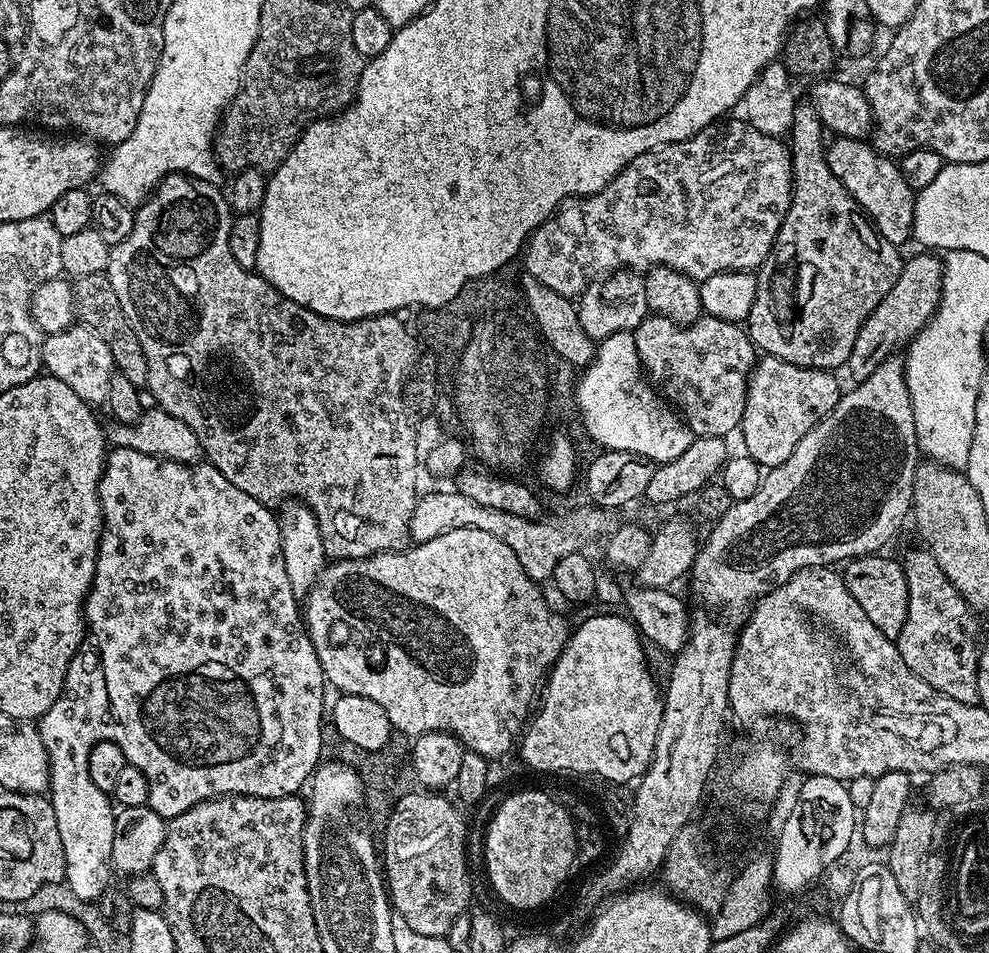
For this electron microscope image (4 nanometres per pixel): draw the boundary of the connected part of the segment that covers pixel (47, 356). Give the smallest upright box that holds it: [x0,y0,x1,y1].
[42,326,114,406]

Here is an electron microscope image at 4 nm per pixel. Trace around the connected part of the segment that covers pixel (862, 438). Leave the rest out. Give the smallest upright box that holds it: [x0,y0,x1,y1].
[690,355,922,608]

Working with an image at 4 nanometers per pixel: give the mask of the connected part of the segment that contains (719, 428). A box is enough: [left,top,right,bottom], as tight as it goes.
[635,314,758,438]

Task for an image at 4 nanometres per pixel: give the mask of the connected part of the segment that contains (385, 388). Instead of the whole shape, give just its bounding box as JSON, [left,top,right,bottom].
[106,174,418,561]

